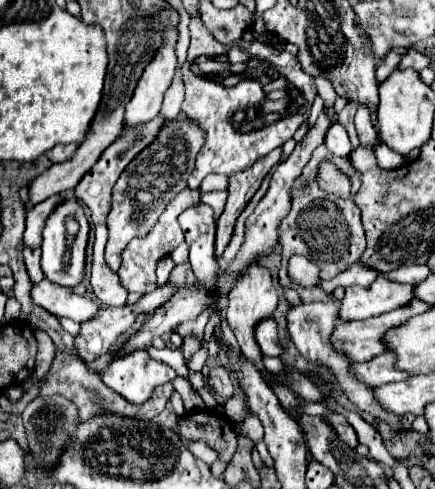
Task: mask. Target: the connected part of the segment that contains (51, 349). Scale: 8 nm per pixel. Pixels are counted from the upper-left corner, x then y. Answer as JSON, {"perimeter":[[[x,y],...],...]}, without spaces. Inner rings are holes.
{"perimeter":[[[39,330],[35,333],[38,344],[38,353],[34,367],[34,375],[38,378],[44,377],[51,366],[51,362],[55,356],[55,346],[49,335]]]}

